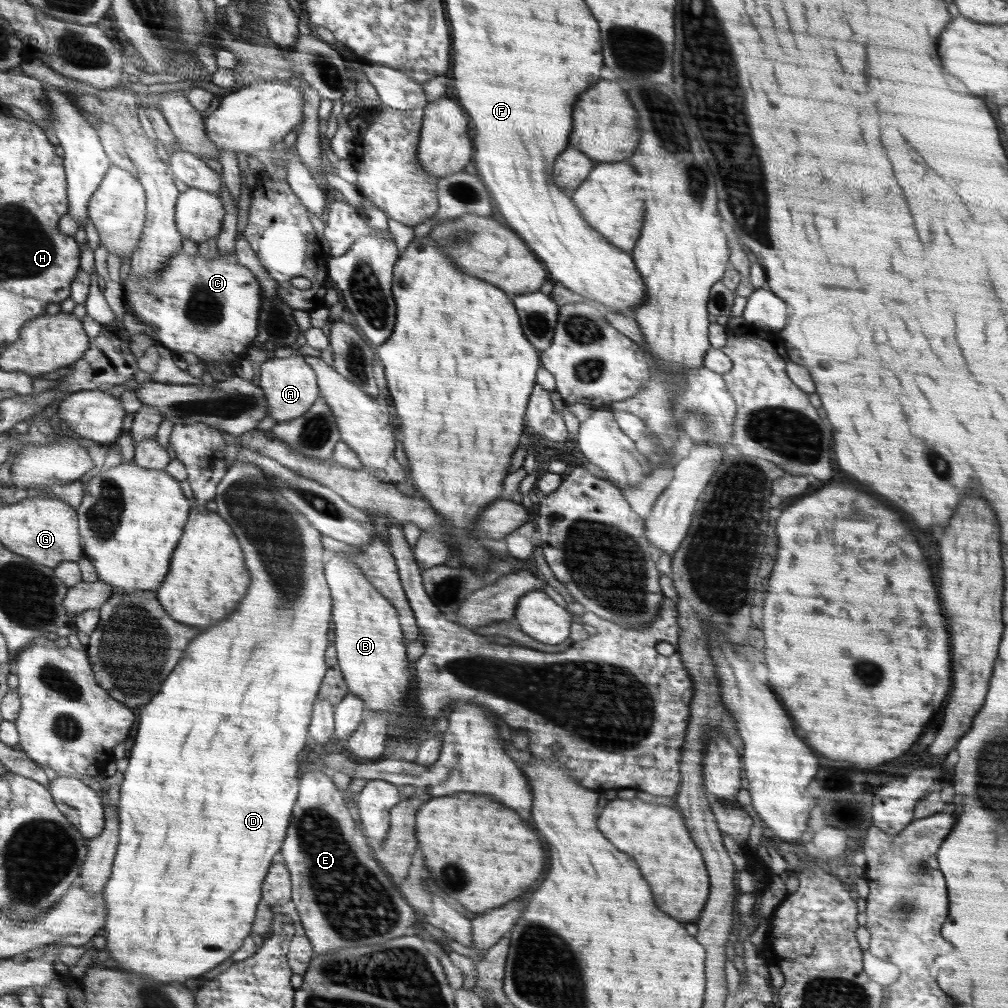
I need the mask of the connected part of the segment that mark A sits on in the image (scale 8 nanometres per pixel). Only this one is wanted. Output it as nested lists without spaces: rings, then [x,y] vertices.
[[[272,355],[264,364],[261,364],[260,370],[260,386],[264,388],[268,400],[268,415],[271,415],[278,423],[302,416],[320,397],[315,369],[302,355],[291,355],[286,358]]]

